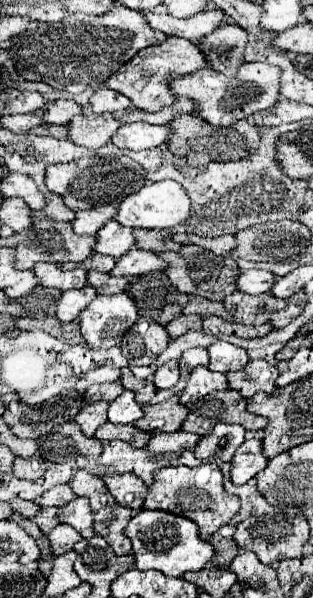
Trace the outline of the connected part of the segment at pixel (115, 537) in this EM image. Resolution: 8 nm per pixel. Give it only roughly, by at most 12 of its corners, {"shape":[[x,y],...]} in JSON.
{"shape":[[120,504],[94,514],[94,532],[118,556],[132,552],[124,528],[132,510]]}

